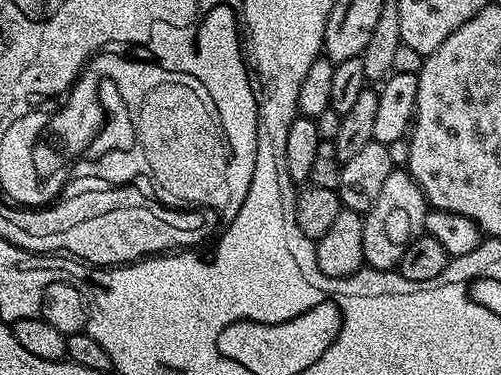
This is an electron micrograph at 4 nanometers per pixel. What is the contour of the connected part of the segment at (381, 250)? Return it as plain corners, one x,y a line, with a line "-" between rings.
394,168
382,183
378,200
363,215
362,252
365,263
374,270
396,270
406,248
424,233
424,221
430,207
424,199
422,188
415,182
407,169

